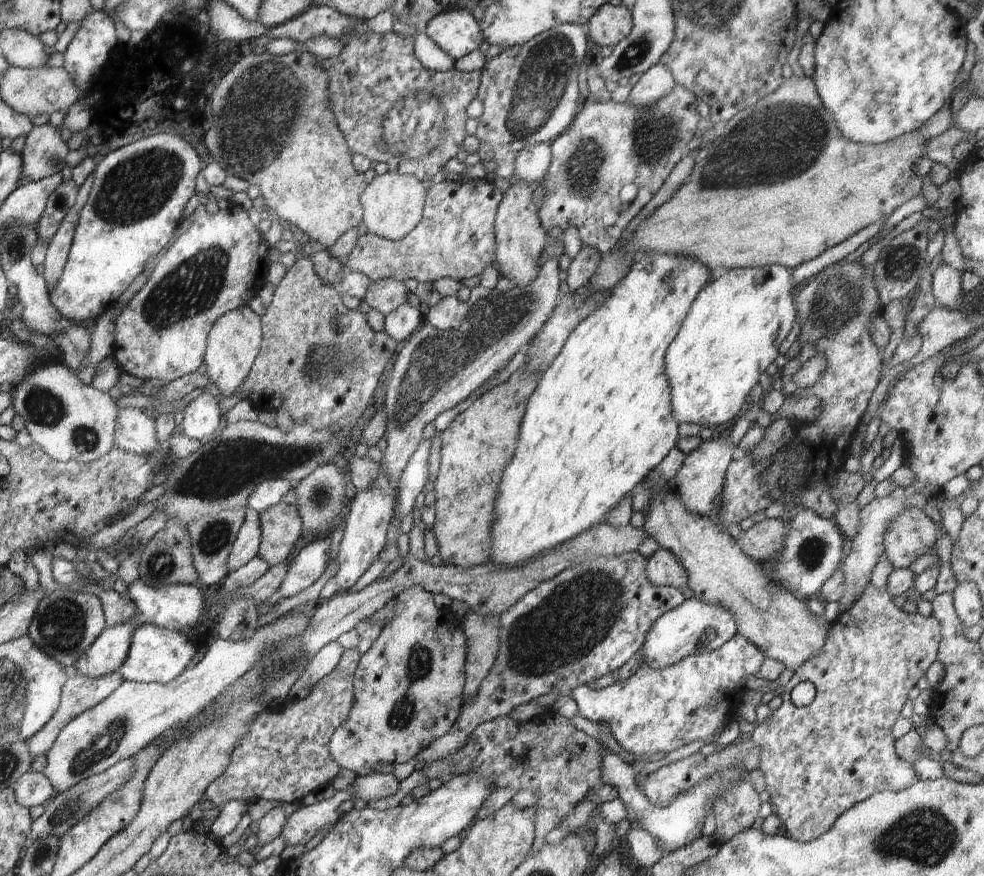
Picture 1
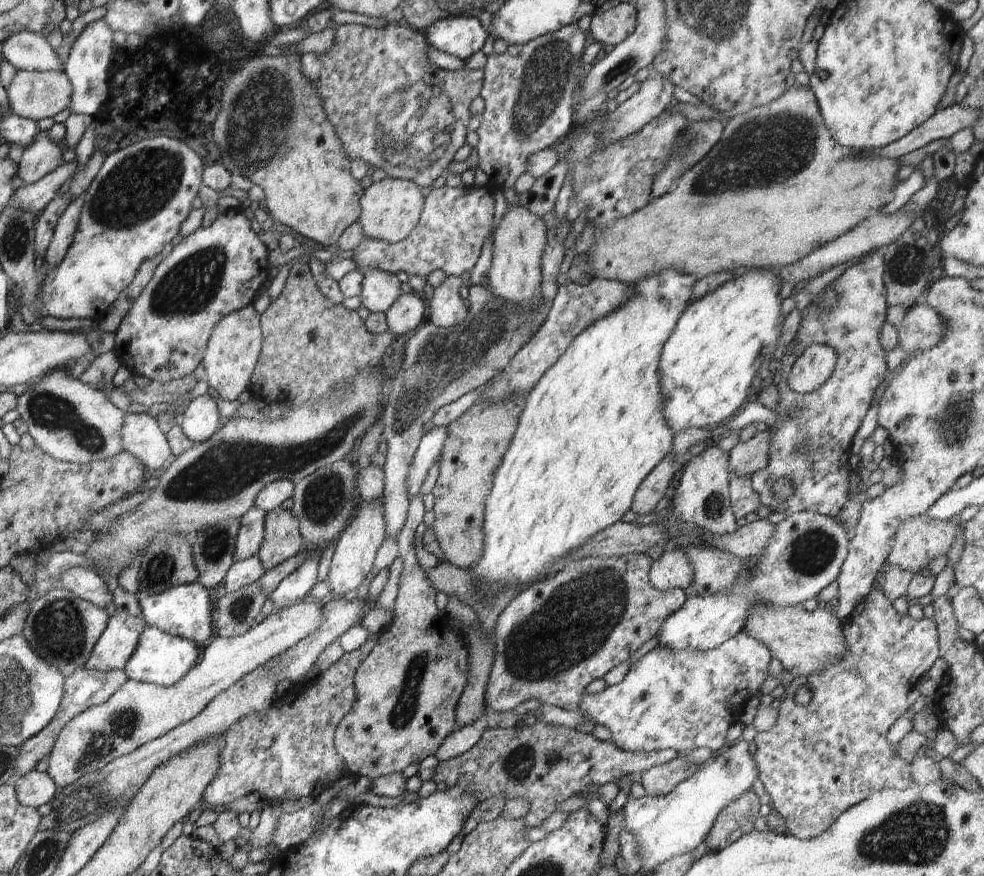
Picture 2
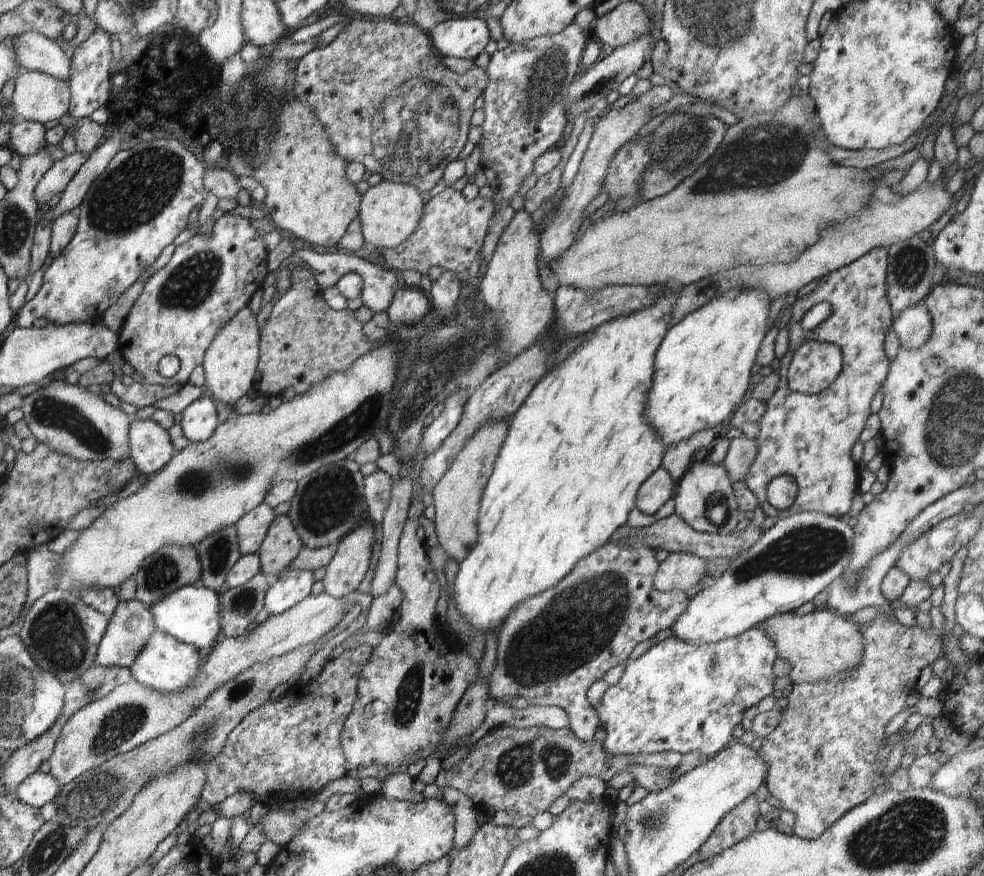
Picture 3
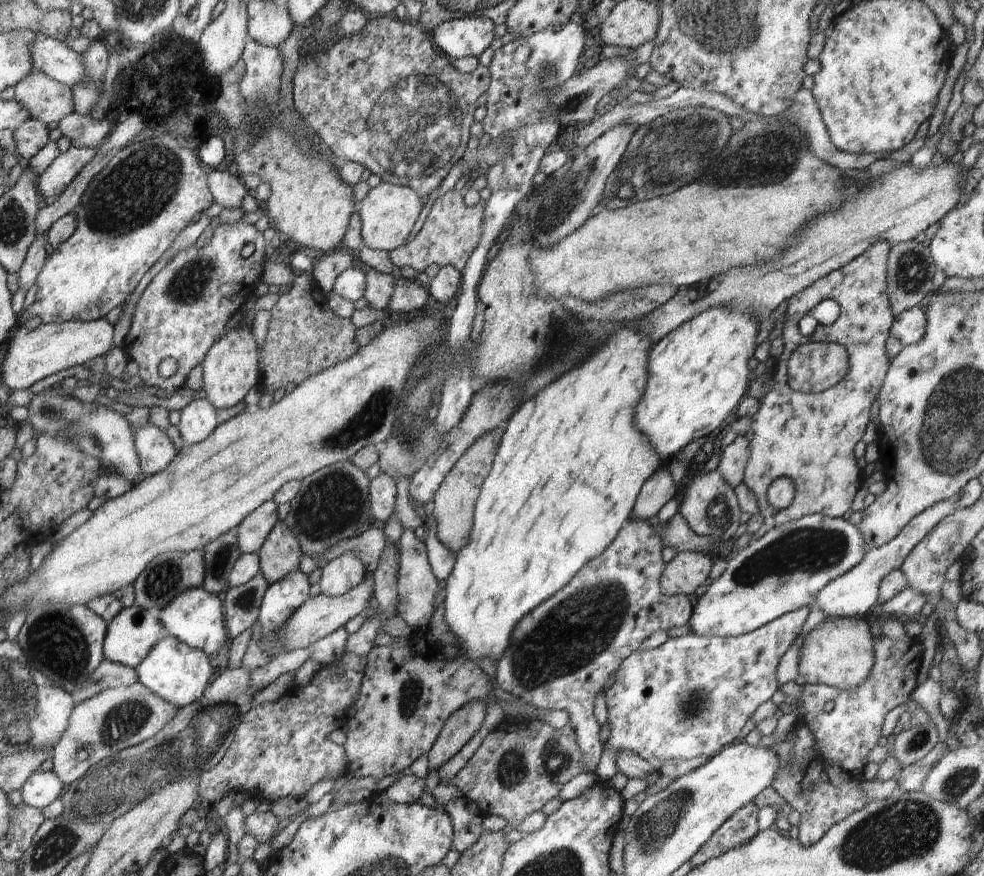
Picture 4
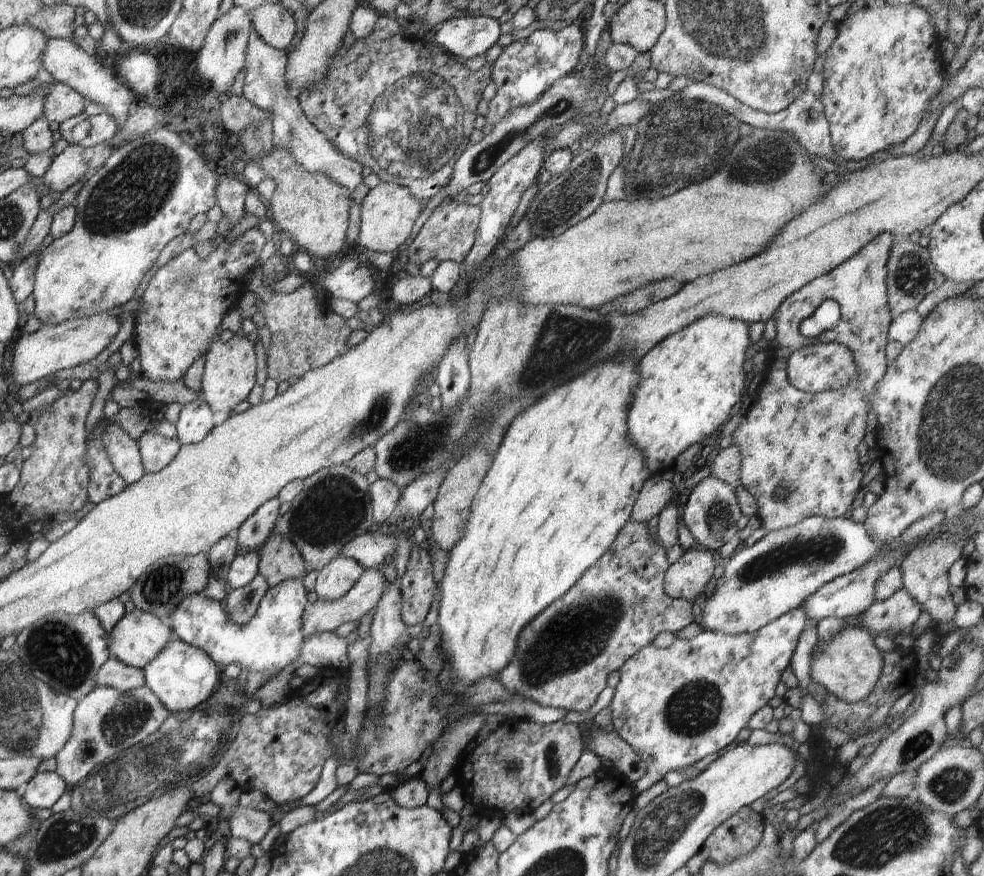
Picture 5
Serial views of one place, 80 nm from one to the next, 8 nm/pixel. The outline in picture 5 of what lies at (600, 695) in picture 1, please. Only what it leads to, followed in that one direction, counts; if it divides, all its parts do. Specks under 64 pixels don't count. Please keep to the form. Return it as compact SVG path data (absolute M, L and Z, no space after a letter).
M798 607L750 634L702 631L692 639L677 638L666 648L645 646L626 660L619 670L620 680L609 707L614 731L636 750L647 768L646 774L631 784L634 797L664 779L667 772L686 768L736 743L740 730L747 727L753 714L768 704L776 685L790 670L791 656L800 633L808 628L808 620L804 609Z

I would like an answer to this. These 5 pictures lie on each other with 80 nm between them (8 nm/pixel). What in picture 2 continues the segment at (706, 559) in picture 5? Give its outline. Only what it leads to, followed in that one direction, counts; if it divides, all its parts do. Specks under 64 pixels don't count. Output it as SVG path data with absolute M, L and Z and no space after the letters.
M664 550L662 555L653 560L649 570L649 581L659 591L666 589L684 590L691 586L693 568L680 550Z

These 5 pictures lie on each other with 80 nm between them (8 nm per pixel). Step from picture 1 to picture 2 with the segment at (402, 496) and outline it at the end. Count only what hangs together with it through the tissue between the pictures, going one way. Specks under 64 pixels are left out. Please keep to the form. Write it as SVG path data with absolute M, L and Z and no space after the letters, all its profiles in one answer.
M435 426L431 432L422 435L415 457L408 469L407 493L410 501L421 492L427 474L434 461L441 456L447 437L447 426Z

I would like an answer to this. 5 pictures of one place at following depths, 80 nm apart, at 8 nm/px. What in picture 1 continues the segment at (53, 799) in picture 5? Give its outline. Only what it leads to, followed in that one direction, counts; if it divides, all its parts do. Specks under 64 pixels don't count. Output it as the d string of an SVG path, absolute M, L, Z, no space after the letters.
M32 770L18 778L13 791L16 802L26 808L44 805L56 794L46 775Z

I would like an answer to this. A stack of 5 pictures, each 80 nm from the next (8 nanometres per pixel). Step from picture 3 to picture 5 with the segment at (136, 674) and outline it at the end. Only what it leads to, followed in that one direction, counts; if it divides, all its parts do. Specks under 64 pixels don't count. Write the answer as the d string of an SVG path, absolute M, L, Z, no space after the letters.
M176 636L142 670L145 674L145 686L171 714L190 710L204 702L218 688L223 678L220 666L208 654L182 642Z

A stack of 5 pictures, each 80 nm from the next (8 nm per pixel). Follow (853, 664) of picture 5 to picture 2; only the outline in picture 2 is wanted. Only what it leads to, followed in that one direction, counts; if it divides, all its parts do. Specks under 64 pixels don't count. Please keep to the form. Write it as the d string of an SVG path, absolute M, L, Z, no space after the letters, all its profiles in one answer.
M795 604L794 606L781 607L778 605L760 605L753 606L753 613L747 616L743 630L748 636L755 638L758 642L764 643L771 655L780 660L783 668L788 670L794 677L801 677L820 670L826 663L831 663L846 654L847 646L843 640L841 624L834 611L816 609L815 611L806 611L803 604Z

